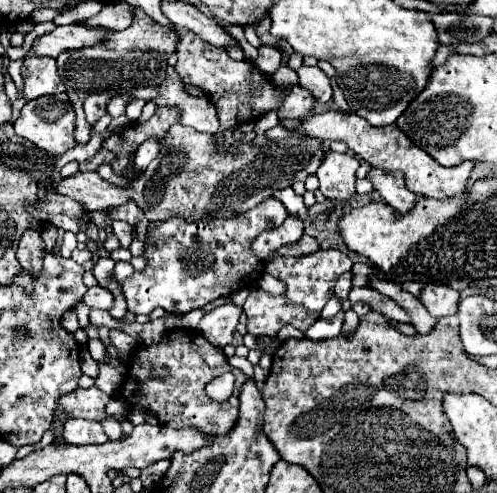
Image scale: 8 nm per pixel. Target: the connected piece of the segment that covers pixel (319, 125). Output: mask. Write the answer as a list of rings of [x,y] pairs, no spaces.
[[[327,111],[321,115],[309,115],[307,119],[303,119],[303,123],[301,123],[301,127],[297,127],[297,131],[307,133],[311,137],[319,137],[323,141],[333,141],[333,139],[343,141],[343,143],[347,143],[347,147],[353,153],[357,153],[361,159],[365,159],[371,167],[377,167],[385,173],[401,171],[405,175],[407,187],[413,193],[423,195],[423,197],[433,197],[433,199],[461,195],[465,191],[469,173],[475,165],[475,163],[461,163],[457,167],[445,169],[443,165],[435,163],[435,159],[431,159],[427,153],[423,153],[419,147],[415,147],[411,143],[411,139],[407,139],[407,135],[403,135],[403,131],[399,131],[399,127],[395,127],[395,125],[373,127],[355,113]]]

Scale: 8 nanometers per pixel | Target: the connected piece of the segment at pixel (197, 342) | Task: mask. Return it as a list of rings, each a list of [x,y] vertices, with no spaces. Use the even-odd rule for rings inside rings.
[[[175,329],[163,333],[157,345],[139,345],[139,349],[135,349],[129,363],[129,373],[123,383],[123,399],[133,407],[141,407],[153,413],[165,427],[179,429],[193,425],[209,435],[225,435],[231,429],[231,423],[235,423],[235,415],[239,413],[237,393],[243,385],[243,379],[247,377],[227,363],[223,349],[211,345],[197,331],[185,329],[183,333]],[[225,371],[235,375],[235,389],[231,401],[215,403],[205,395],[203,387],[207,381],[223,375]]]

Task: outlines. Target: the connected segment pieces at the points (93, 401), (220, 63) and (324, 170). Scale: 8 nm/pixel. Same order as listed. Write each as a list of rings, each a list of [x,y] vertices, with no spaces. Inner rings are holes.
[[[89,387],[89,389],[75,389],[69,395],[63,395],[57,401],[57,409],[55,409],[55,417],[53,423],[59,423],[59,427],[53,431],[55,437],[55,445],[67,445],[63,439],[63,421],[59,421],[59,415],[65,415],[65,419],[75,419],[75,417],[83,417],[89,421],[103,421],[107,417],[113,417],[105,411],[107,399],[111,399],[109,395],[105,395],[103,391],[99,391],[97,387]]]
[[[193,31],[181,33],[181,39],[177,43],[177,57],[179,61],[175,65],[175,71],[179,73],[183,85],[197,87],[217,111],[217,117],[221,123],[219,131],[213,135],[219,143],[217,151],[225,151],[223,133],[239,127],[241,123],[247,123],[249,119],[255,121],[257,117],[269,111],[275,111],[279,119],[303,119],[315,107],[315,99],[301,85],[291,85],[291,87],[281,89],[271,81],[269,75],[261,73],[251,61],[231,59],[227,49],[207,45],[207,41],[199,39]]]
[[[333,149],[323,151],[317,177],[321,181],[321,191],[327,199],[349,199],[355,195],[355,171],[359,161],[351,155],[335,153]]]

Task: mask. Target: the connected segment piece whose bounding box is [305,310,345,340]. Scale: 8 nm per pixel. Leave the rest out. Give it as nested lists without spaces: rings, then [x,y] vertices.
[[[341,310],[330,318],[320,318],[305,332],[305,336],[313,340],[333,338],[341,333],[345,313]]]

